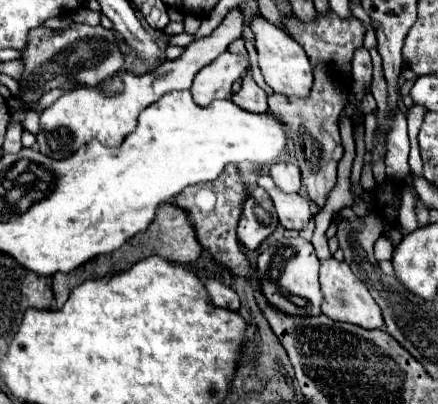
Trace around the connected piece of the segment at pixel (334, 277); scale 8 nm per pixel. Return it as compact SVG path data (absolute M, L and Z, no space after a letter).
M334 257L328 261L322 261L320 265L320 289L322 289L322 313L328 315L334 321L344 321L344 323L354 323L364 329L382 329L384 319L378 303L370 297L368 287L352 273L346 261L336 261Z

